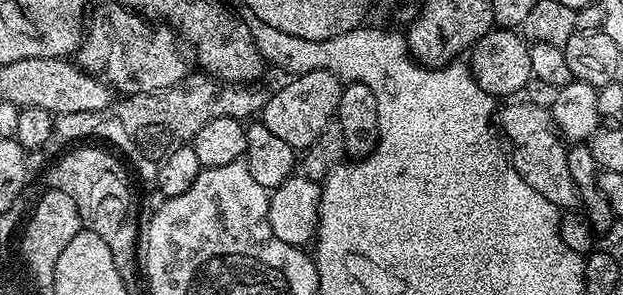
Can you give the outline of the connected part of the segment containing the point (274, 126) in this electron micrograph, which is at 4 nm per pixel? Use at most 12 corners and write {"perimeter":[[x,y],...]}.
{"perimeter":[[310,71],[271,91],[261,121],[296,149],[336,118],[344,84]]}

